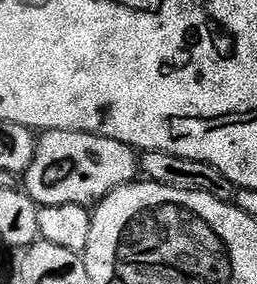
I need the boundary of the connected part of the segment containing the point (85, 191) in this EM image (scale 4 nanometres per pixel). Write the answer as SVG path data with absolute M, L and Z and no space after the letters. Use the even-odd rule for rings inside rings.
M45 130L38 135L35 143L33 164L29 164L25 175L25 193L38 206L77 204L94 208L118 186L136 181L138 174L136 151L117 140L99 138L89 132Z

